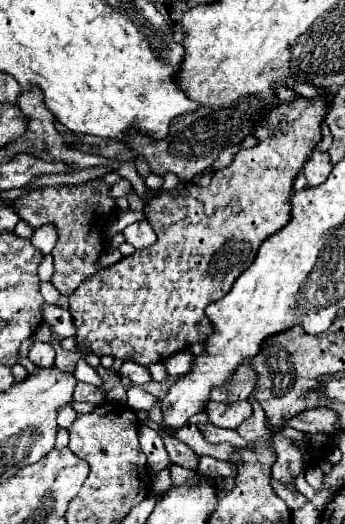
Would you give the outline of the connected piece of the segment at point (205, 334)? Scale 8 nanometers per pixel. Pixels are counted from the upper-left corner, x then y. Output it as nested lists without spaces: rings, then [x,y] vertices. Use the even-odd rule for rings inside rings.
[[[299,97],[293,103],[279,103],[255,127],[259,145],[253,149],[239,149],[235,161],[213,173],[207,187],[199,187],[193,181],[181,181],[175,189],[161,189],[155,197],[151,197],[143,213],[155,229],[157,241],[149,249],[139,249],[115,265],[99,269],[93,277],[85,279],[73,295],[69,295],[69,311],[73,315],[79,349],[85,349],[97,357],[111,355],[123,361],[131,359],[139,365],[151,365],[165,361],[173,353],[183,351],[197,341],[209,339],[213,323],[207,319],[205,307],[229,293],[235,279],[253,263],[253,251],[259,249],[261,241],[289,221],[289,195],[293,191],[293,179],[301,171],[305,159],[309,159],[317,139],[321,139],[319,125],[325,115],[327,103],[323,97]]]

